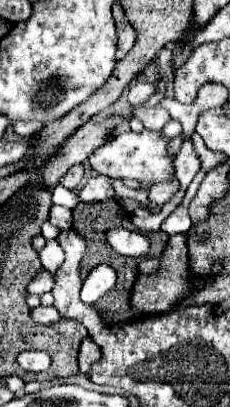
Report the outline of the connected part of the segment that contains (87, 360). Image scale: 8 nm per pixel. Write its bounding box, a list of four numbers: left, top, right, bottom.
[79,337,101,373]

